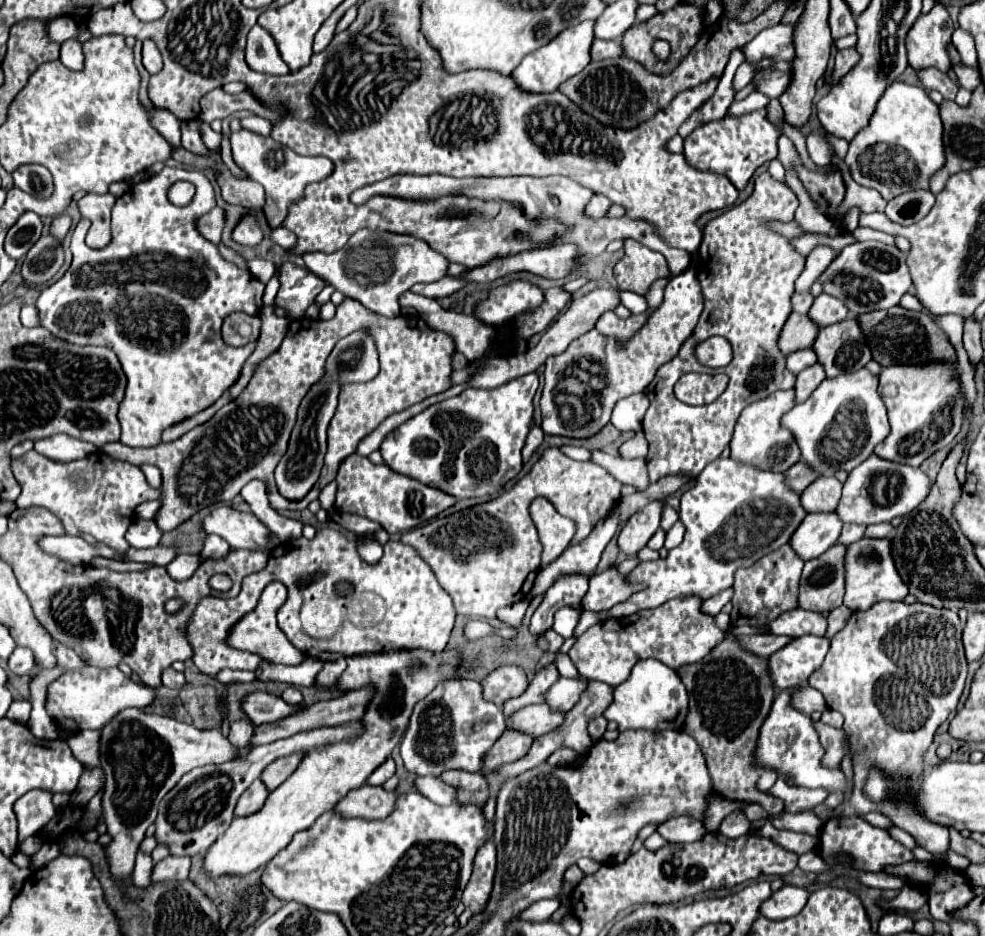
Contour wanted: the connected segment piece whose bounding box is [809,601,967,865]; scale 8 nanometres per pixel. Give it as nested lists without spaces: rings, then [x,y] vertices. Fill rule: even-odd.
[[[879,601],[867,611],[855,611],[847,625],[833,637],[831,649],[823,661],[823,665],[809,677],[809,685],[819,689],[827,701],[829,709],[839,711],[845,717],[843,731],[851,739],[853,747],[853,771],[855,771],[855,793],[851,799],[845,799],[833,815],[837,817],[859,817],[869,811],[881,811],[891,817],[893,825],[911,833],[911,837],[935,855],[937,865],[947,865],[945,855],[949,851],[949,829],[937,823],[923,819],[915,809],[911,809],[909,801],[891,801],[891,803],[873,803],[863,797],[861,787],[867,777],[867,767],[873,763],[891,773],[891,777],[917,777],[923,769],[921,755],[931,745],[937,727],[955,711],[957,701],[963,693],[965,677],[967,677],[967,661],[961,643],[961,621],[959,615],[947,609],[937,609],[931,605],[905,605],[899,601]],[[859,697],[859,705],[851,705],[851,699]]]

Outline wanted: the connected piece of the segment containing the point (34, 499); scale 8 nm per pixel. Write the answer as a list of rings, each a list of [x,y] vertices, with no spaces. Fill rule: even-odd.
[[[29,451],[19,459],[11,461],[15,479],[21,485],[17,507],[45,507],[63,523],[65,535],[93,535],[99,543],[111,545],[111,549],[129,549],[125,531],[135,519],[133,511],[139,503],[159,499],[159,489],[151,489],[145,481],[143,471],[127,461],[117,461],[105,453],[91,453],[91,457],[57,463],[37,451]]]

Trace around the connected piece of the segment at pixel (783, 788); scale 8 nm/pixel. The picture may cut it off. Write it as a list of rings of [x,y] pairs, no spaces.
[[[781,779],[775,781],[775,785],[765,791],[765,793],[771,793],[775,797],[779,797],[783,803],[785,803],[785,811],[787,813],[801,813],[801,811],[807,811],[807,809],[813,809],[815,805],[823,803],[827,793],[821,789],[799,789],[799,787],[787,787],[785,783],[781,785]]]

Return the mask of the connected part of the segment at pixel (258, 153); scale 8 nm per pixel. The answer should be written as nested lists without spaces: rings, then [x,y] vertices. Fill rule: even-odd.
[[[259,115],[241,119],[241,127],[243,127],[241,131],[231,133],[233,159],[249,175],[249,179],[263,185],[265,193],[267,193],[267,203],[263,207],[263,212],[268,224],[275,228],[282,227],[283,219],[287,215],[287,207],[291,205],[291,201],[301,199],[303,189],[309,183],[323,181],[323,177],[329,177],[331,169],[333,169],[333,163],[331,163],[331,159],[299,157],[291,149],[283,149],[283,145],[279,145],[271,137],[263,137],[263,135],[269,135],[271,121],[267,121],[267,119],[259,117]],[[249,131],[255,131],[255,133],[249,133]]]

